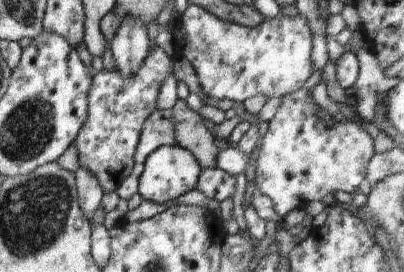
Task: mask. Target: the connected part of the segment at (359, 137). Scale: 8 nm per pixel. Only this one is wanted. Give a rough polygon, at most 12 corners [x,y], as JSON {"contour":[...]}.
{"contour":[[310,87],[282,97],[254,165],[282,222],[356,194],[375,153],[359,124],[317,116]]}

